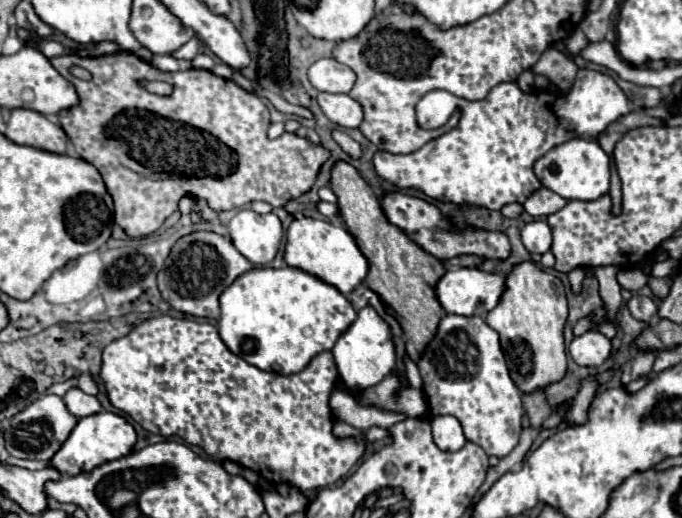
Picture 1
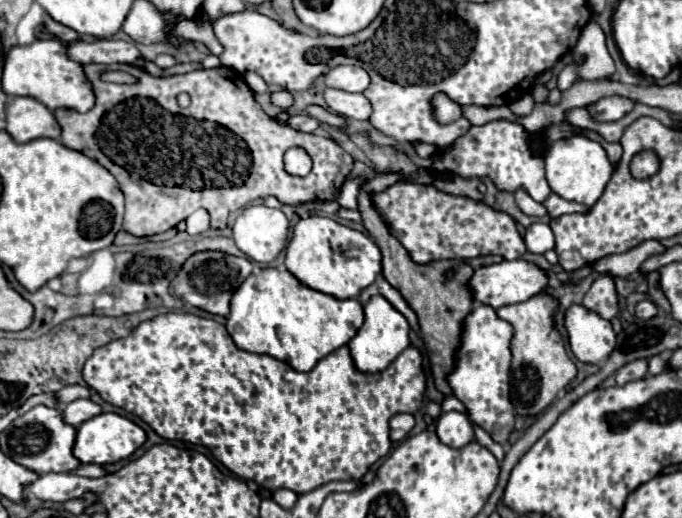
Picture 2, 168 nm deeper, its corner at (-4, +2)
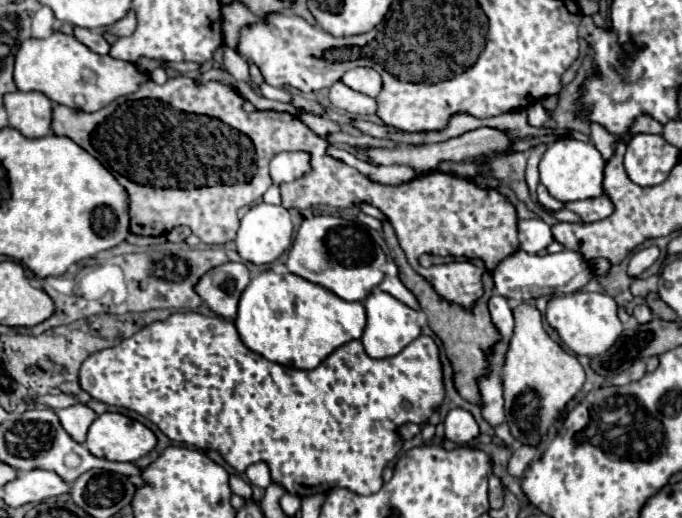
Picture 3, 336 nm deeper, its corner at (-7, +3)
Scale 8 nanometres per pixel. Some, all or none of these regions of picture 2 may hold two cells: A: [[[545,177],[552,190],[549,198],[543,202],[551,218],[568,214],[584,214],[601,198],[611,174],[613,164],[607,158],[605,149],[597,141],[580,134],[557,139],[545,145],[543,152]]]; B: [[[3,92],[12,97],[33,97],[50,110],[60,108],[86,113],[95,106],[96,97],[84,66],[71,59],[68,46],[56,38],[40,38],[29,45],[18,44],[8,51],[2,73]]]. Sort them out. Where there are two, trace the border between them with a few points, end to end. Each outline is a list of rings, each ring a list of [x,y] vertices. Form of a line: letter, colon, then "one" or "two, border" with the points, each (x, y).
A: two, border (552, 192), (567, 200), (581, 202), (590, 207)
B: one

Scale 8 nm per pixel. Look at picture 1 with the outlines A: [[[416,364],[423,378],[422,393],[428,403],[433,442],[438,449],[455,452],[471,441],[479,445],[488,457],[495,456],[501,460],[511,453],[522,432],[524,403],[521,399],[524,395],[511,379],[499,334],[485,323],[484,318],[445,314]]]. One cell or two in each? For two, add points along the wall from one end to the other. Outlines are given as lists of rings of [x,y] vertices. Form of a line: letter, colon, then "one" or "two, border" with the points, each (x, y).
A: two, border (430, 417), (439, 414), (451, 414), (458, 420), (462, 433), (467, 440)

